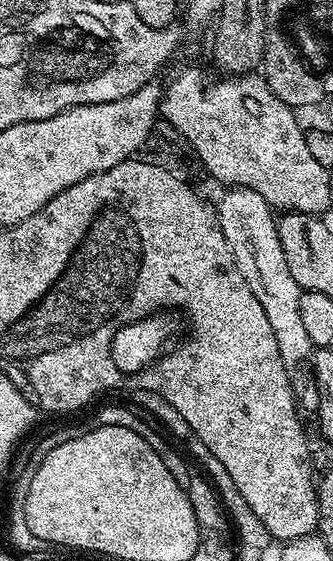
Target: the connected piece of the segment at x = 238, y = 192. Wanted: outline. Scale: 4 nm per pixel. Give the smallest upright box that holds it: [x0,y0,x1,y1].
[216,186,316,372]

